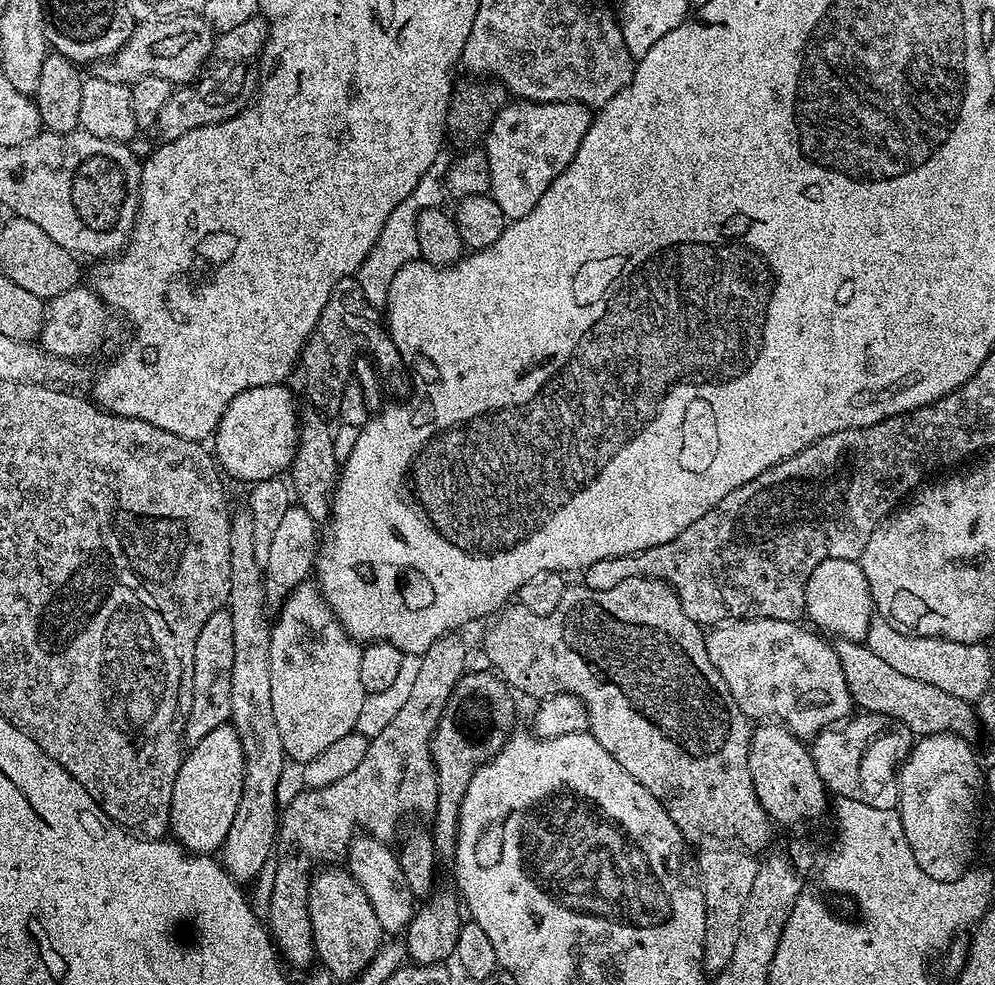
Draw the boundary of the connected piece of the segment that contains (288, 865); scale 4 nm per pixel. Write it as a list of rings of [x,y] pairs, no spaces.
[[[456,634],[439,636],[430,646],[430,650],[426,650],[419,657],[418,674],[415,675],[414,687],[411,688],[410,698],[407,699],[402,710],[398,711],[398,714],[395,714],[394,718],[387,723],[386,728],[377,736],[373,736],[369,739],[366,758],[362,758],[362,762],[358,762],[358,766],[351,774],[346,774],[346,778],[338,778],[336,782],[330,782],[328,786],[322,786],[321,788],[304,788],[303,790],[300,790],[300,793],[298,793],[285,808],[283,805],[282,811],[278,816],[278,839],[274,844],[274,864],[276,860],[276,868],[274,867],[274,871],[272,872],[272,893],[268,899],[268,906],[266,909],[266,915],[268,915],[268,920],[266,916],[266,927],[272,937],[272,943],[275,944],[276,951],[285,965],[293,964],[296,968],[305,967],[304,969],[307,969],[309,967],[307,964],[310,962],[313,963],[316,955],[316,947],[312,945],[312,927],[310,926],[310,918],[308,917],[308,882],[310,873],[313,869],[317,866],[332,866],[337,862],[343,861],[348,854],[348,844],[352,840],[352,837],[357,835],[358,830],[363,830],[365,833],[377,836],[380,840],[388,842],[391,841],[390,838],[395,834],[396,827],[399,826],[400,819],[402,819],[403,816],[408,816],[411,812],[417,812],[418,815],[425,815],[424,817],[427,817],[429,814],[435,812],[436,803],[438,802],[438,782],[436,781],[436,764],[432,760],[432,735],[436,733],[436,727],[442,718],[442,710],[446,706],[446,702],[450,698],[454,686],[469,667],[468,652],[464,649],[464,644],[458,637],[459,635]]]

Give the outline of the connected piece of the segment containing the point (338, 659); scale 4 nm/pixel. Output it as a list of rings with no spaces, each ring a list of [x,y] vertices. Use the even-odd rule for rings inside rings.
[[[315,583],[299,584],[279,605],[277,616],[271,625],[270,638],[270,702],[274,705],[274,722],[278,722],[278,734],[282,734],[282,746],[289,761],[303,762],[318,758],[326,746],[346,738],[357,731],[358,714],[366,695],[362,677],[358,675],[362,658],[361,645],[349,636],[324,600]]]

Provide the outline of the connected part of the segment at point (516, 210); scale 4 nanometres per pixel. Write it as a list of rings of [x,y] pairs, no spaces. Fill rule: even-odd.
[[[533,100],[509,102],[500,109],[490,130],[484,135],[482,147],[490,162],[490,194],[502,206],[505,221],[511,222],[530,214],[538,206],[538,198],[546,194],[546,186],[570,166],[586,130],[590,130],[594,112],[587,104],[550,102],[536,104]]]

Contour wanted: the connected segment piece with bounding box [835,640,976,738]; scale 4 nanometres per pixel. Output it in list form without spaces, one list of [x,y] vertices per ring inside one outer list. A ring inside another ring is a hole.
[[[840,640],[835,649],[842,666],[842,674],[846,674],[846,686],[857,709],[894,718],[907,726],[916,738],[933,736],[939,732],[952,732],[955,736],[965,738],[972,738],[975,734],[976,712],[969,701],[946,694],[918,678],[901,674],[899,670],[894,670],[894,666],[882,662],[882,658],[878,658],[878,654],[874,654],[874,650],[870,650],[867,643]]]

